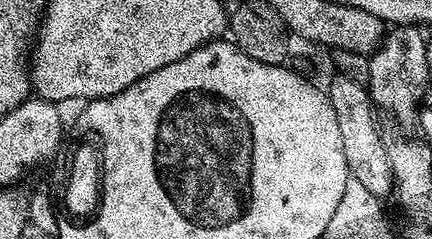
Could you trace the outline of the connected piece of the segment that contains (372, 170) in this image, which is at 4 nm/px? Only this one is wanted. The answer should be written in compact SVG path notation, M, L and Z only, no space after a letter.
M338 74L331 80L331 85L326 85L325 94L333 106L333 114L337 114L337 130L341 133L341 150L345 153L345 162L350 176L357 178L369 194L378 198L391 196L395 179L389 166L387 157L387 144L379 134L379 126L375 122L377 109L371 102L371 95L366 87L354 76Z

